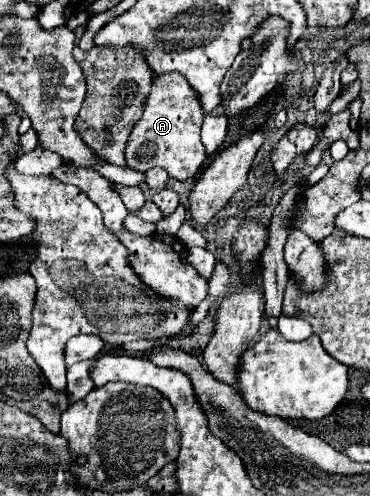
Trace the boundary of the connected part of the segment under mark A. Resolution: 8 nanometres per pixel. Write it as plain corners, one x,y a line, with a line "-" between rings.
178,71
156,75
146,101
144,115
136,121
126,147
126,163
134,171
146,173
152,167
162,167
172,179
186,181
196,175
206,159
206,149
200,139
202,109
194,97
194,89

